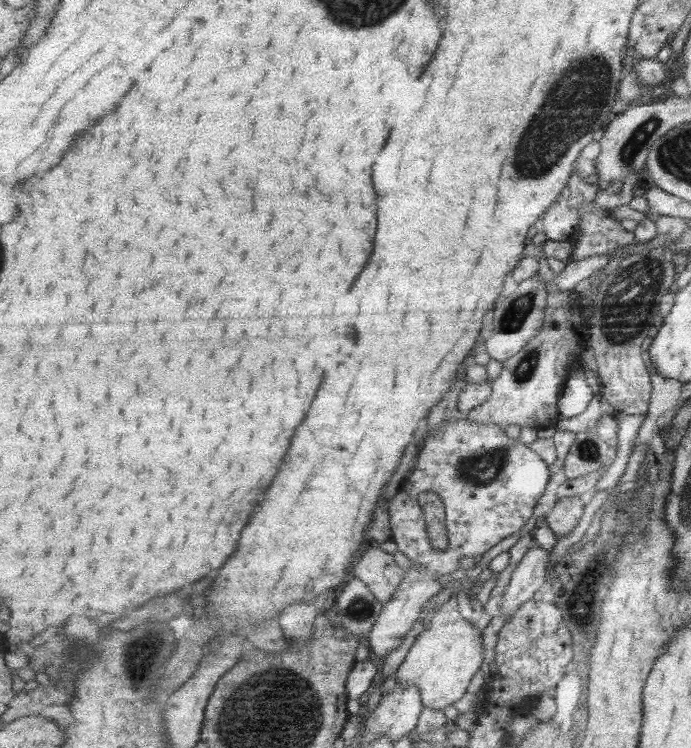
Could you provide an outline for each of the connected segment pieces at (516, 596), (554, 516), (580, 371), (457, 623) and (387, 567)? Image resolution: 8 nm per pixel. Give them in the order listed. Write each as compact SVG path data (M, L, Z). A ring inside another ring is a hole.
M542 547L530 550L524 560L515 568L511 582L501 601L501 612L508 618L529 600L548 582L548 565L551 553Z
M573 496L573 498L559 499L554 510L548 515L549 526L559 536L568 536L581 523L586 512L588 498Z
M580 366L572 370L565 391L559 399L559 409L562 418L574 418L588 410L591 402L597 395L594 395L592 386L586 380L585 367Z
M455 595L442 605L431 626L417 637L397 671L398 684L402 683L404 688L420 687L425 707L446 710L468 694L468 688L472 686L474 676L482 670L484 660L482 631L462 616L458 595Z
M372 547L368 549L362 557L360 562L354 568L356 576L360 577L373 590L373 593L383 602L388 604L395 594L400 590L402 583L407 575L407 569L400 567L394 553L381 550L380 547Z

